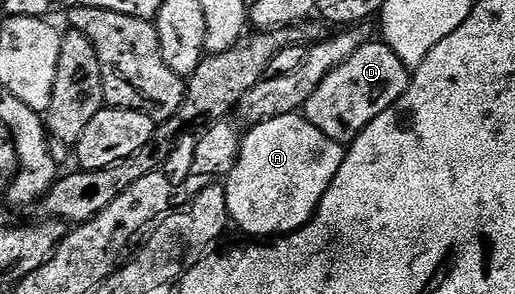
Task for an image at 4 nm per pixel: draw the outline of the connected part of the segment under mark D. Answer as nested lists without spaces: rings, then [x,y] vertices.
[[[367,42],[348,58],[320,86],[316,86],[312,98],[308,98],[304,115],[328,138],[338,144],[349,145],[361,134],[370,123],[384,110],[388,110],[408,90],[411,69],[404,66],[404,62],[390,49],[385,42]]]

